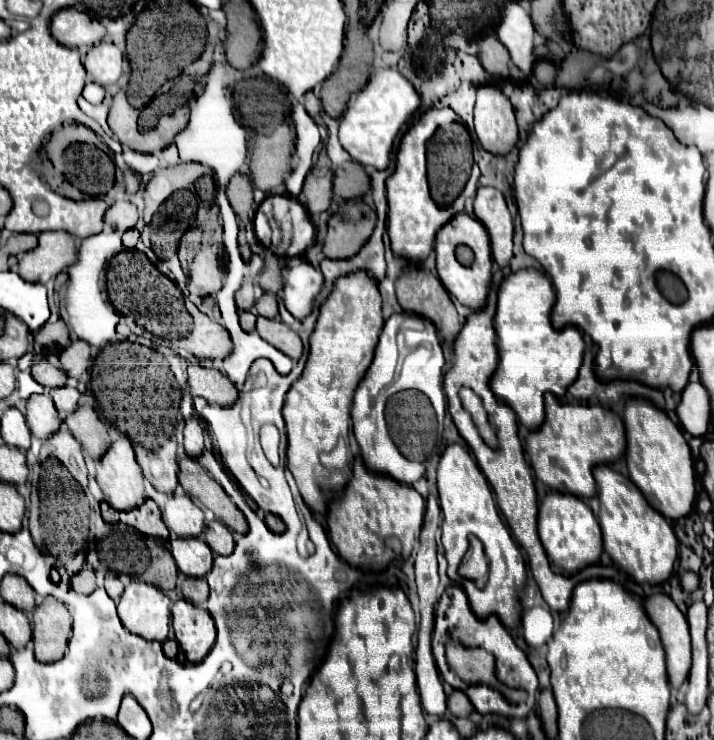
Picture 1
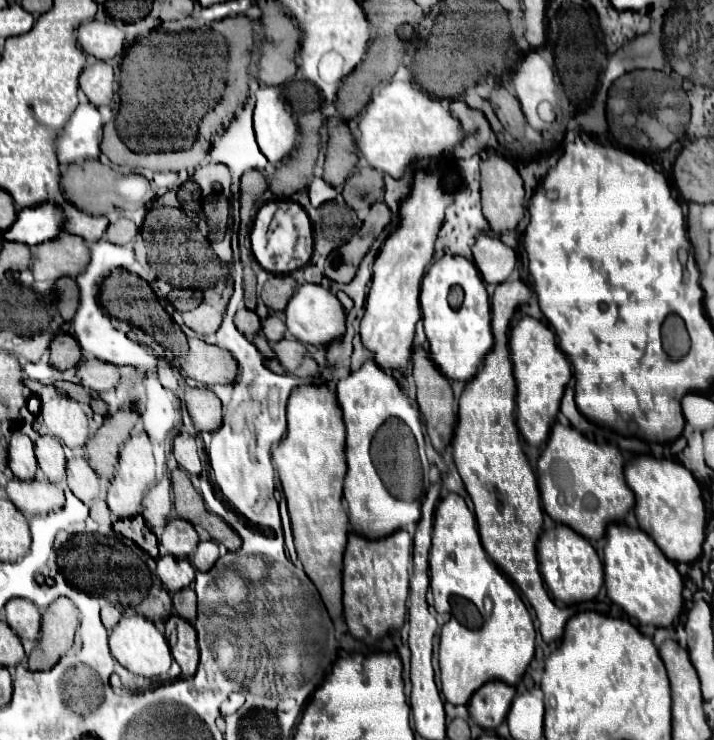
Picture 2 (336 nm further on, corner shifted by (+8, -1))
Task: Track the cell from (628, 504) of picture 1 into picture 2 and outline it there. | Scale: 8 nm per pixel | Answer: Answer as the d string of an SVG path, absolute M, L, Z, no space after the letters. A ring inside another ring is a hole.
M611 523L605 533L603 553L605 587L609 599L639 623L653 623L657 627L671 625L683 607L683 579L677 571L677 565L663 555L655 541L639 527Z

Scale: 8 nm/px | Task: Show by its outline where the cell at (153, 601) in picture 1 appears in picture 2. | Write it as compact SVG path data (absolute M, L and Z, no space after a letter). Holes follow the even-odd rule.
M135 611L131 615L125 615L117 623L117 627L111 631L109 649L111 649L111 655L121 665L125 665L129 671L133 671L137 675L143 675L143 677L161 675L161 673L169 671L169 667L173 663L173 655L169 651L169 645L167 645L167 639L163 637L163 633L155 627L153 621L149 621L147 617L135 613Z

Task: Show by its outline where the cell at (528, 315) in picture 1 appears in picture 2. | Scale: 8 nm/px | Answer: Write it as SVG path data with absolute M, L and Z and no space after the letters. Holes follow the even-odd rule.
M525 315L509 333L509 351L517 383L517 427L529 445L541 447L555 423L565 385L571 377L569 359L557 347L555 333L543 321Z

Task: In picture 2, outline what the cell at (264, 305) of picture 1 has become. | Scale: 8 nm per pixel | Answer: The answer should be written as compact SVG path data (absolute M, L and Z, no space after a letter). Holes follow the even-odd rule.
M269 315L267 319L261 321L261 331L263 331L263 335L265 335L271 343L275 343L275 341L279 341L279 339L283 337L283 333L285 333L285 323L283 323L279 317Z

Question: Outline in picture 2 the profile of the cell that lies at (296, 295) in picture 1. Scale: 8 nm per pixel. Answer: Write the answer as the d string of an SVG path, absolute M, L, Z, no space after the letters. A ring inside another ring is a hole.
M303 283L297 287L295 295L289 299L287 309L285 309L285 325L287 331L297 337L303 343L311 345L327 345L329 341L337 339L345 331L345 315L343 315L343 305L339 299L323 285L319 283Z

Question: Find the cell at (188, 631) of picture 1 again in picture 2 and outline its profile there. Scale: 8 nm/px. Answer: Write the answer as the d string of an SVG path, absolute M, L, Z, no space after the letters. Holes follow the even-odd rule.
M169 617L165 623L165 637L169 641L173 659L181 665L183 677L191 677L199 663L199 647L195 627L183 617Z

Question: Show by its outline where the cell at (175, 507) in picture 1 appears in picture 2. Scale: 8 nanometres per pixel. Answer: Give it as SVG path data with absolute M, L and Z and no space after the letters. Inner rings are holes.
M173 517L173 519L169 519L169 523L163 529L161 543L167 553L171 553L175 557L187 557L193 553L195 545L199 543L199 537L197 537L195 527L189 521Z

